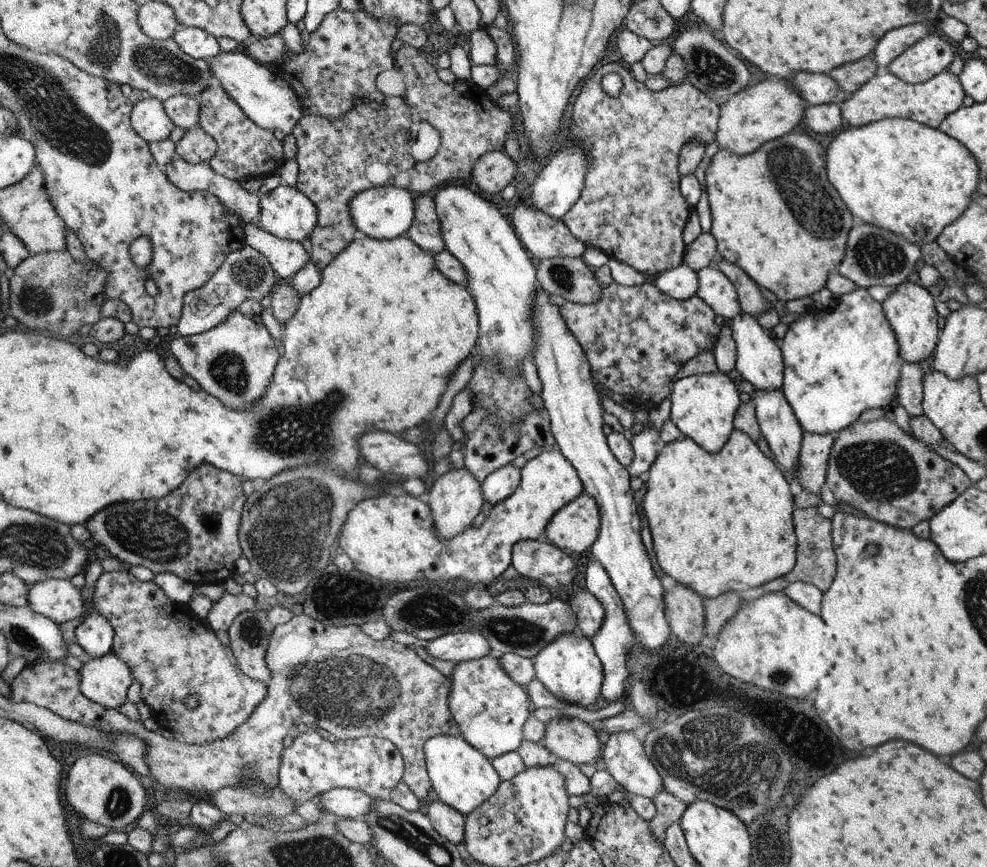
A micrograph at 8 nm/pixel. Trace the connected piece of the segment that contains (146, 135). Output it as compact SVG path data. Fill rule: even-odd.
M150 96L136 104L131 124L148 144L168 139L170 132L176 127L168 116L163 101Z

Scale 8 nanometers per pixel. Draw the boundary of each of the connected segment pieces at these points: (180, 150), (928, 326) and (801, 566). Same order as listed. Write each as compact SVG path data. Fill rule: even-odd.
M200 126L188 129L181 140L175 143L176 156L189 163L209 162L218 152L218 141Z
M909 280L899 284L882 303L888 322L895 332L899 353L906 363L927 362L935 351L939 334L935 296L921 284Z
M809 507L796 509L793 512L793 522L797 536L797 561L794 568L786 575L788 582L804 581L817 586L826 592L837 571L837 556L834 552L831 537L831 520L818 512L818 508Z

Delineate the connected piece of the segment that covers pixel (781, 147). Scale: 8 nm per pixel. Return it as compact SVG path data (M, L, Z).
M790 133L765 142L760 148L747 155L737 155L728 149L719 149L707 164L707 168L705 168L706 194L708 194L713 220L710 233L716 239L719 253L728 262L738 265L746 272L768 296L772 299L780 300L780 302L788 302L788 300L794 300L795 298L810 296L814 292L822 290L828 280L829 272L834 270L834 268L838 268L838 264L844 258L844 253L846 252L846 240L850 228L854 226L854 218L848 212L846 204L836 194L836 190L832 190L832 184L828 184L828 176L826 176L824 168L826 168L826 152L824 152L824 146L818 140L810 138L810 136Z

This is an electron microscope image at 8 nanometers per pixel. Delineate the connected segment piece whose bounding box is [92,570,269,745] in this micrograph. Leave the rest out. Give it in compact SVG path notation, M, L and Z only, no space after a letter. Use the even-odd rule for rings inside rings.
M129 570L111 573L103 572L95 582L92 604L114 627L113 651L128 665L128 668L131 668L134 680L140 684L141 699L149 706L152 712L151 717L155 719L160 728L172 731L176 737L179 737L179 740L189 745L205 745L215 740L223 739L231 735L241 724L246 723L252 714L254 714L255 708L267 698L268 685L262 681L252 680L240 668L239 661L236 660L231 647L224 646L217 637L217 634L214 634L211 628L204 625L203 619L197 618L188 604L174 602L154 581L144 582L144 580L140 580L140 576L136 576L136 572L130 572ZM192 694L198 698L198 706L190 709L186 706L186 698L192 696Z

